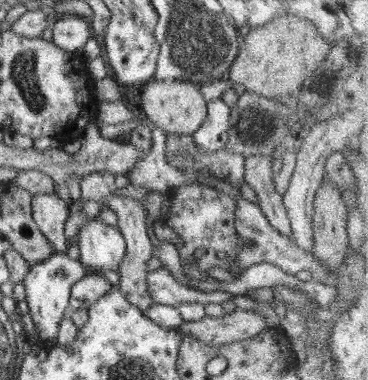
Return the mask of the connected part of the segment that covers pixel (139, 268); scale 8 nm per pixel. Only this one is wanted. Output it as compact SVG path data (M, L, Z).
M117 195L107 201L114 213L116 213L117 228L121 231L126 242L126 255L119 267L119 291L132 305L141 309L144 313L153 304L153 299L150 297L150 292L147 286L147 261L152 257L153 243L148 238L146 232L146 209L140 200L132 199L123 195Z

